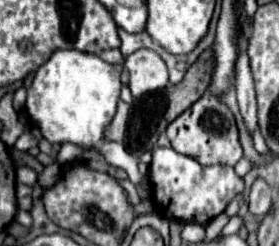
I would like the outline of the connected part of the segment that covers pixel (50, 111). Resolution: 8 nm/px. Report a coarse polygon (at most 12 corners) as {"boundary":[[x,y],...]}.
{"boundary":[[56,51],[28,87],[26,115],[52,145],[96,149],[140,183],[104,137],[122,65]]}

